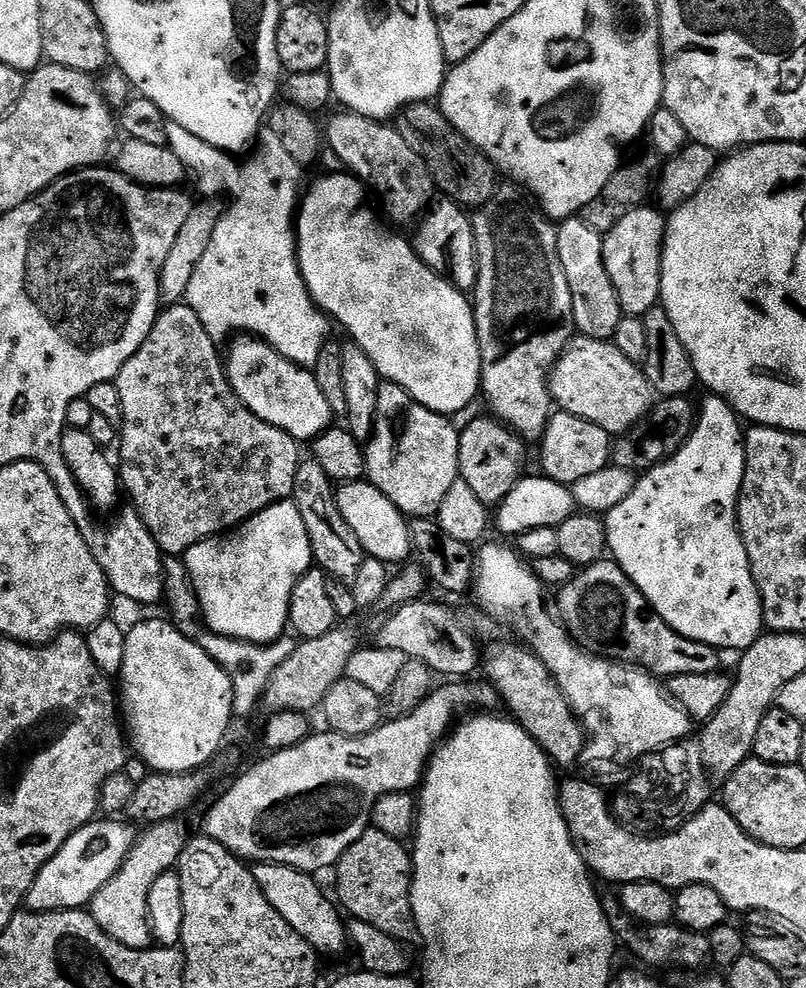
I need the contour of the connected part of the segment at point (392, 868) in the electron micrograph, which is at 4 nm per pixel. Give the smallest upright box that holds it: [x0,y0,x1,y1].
[334,826,420,946]

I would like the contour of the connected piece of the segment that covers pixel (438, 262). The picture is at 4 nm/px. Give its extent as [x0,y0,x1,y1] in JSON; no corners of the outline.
[414,198,478,293]

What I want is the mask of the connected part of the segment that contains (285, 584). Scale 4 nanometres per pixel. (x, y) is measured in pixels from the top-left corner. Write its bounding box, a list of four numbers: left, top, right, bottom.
[182,498,314,644]

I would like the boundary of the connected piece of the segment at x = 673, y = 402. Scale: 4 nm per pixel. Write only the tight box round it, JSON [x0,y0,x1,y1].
[611,396,694,474]

